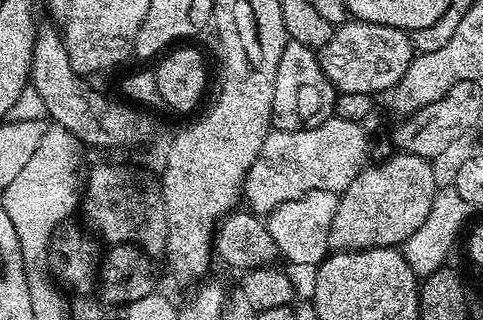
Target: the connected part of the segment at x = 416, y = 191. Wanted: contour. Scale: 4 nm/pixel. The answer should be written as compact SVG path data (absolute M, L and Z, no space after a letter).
M393 152L378 166L366 165L347 188L340 191L335 220L331 222L329 248L333 252L356 252L380 246L404 247L408 240L427 220L431 204L439 189L434 163L414 154Z

